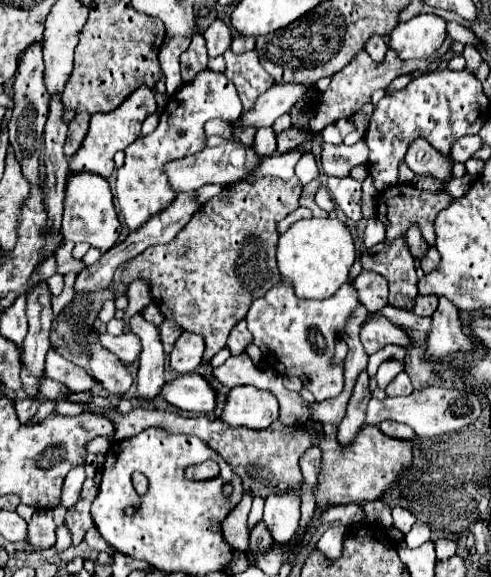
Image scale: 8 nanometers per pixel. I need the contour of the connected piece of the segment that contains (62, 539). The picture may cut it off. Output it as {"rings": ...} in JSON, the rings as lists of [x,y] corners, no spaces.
{"rings":[[[59,527],[59,529],[57,529],[57,541],[55,541],[53,549],[55,549],[57,553],[61,553],[61,551],[65,551],[69,545],[71,545],[71,535],[69,535],[69,531],[67,531],[65,527]]]}

